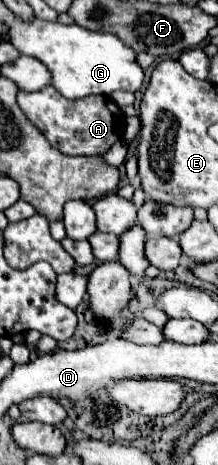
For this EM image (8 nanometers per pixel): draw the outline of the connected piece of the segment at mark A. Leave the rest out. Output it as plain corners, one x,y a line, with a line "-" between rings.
54,88
38,92
18,92
18,104
26,118
48,138
48,142
68,156
100,156
122,140
126,116
120,106
106,96
88,96
86,100
66,100

